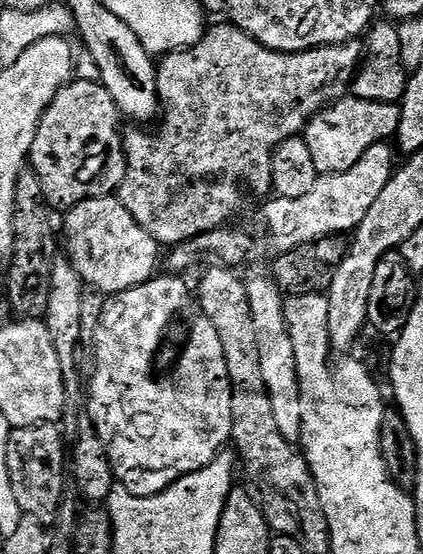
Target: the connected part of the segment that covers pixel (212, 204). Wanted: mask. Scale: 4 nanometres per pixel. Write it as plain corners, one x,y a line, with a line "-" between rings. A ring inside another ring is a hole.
232,23
224,24
217,25
214,29
213,26
206,28
203,39
199,39
199,43
174,53
166,53
164,57
156,62
157,99
161,126
158,127
157,133
144,133
141,130
144,128
133,127
133,130
130,133
128,130
123,137
125,178
115,196
117,200
123,203
123,207
131,213
135,223
139,223
139,227
143,227
143,231
147,231
147,235
151,235
151,239
155,239
158,246
161,247
181,245
199,235
214,233
217,229
228,226
232,222
229,220
236,215
237,208
241,205
241,185
246,185
251,192
258,193
261,199
268,198
273,188
271,163
275,150
287,139
302,136
307,123
318,111
332,102
340,101
342,97
350,92
353,78
356,77
357,70
363,60
363,45
360,40
349,41
346,45
328,45
318,49
308,49
302,53
280,53
274,49
263,47
255,39
251,39
251,35
247,35
236,25

